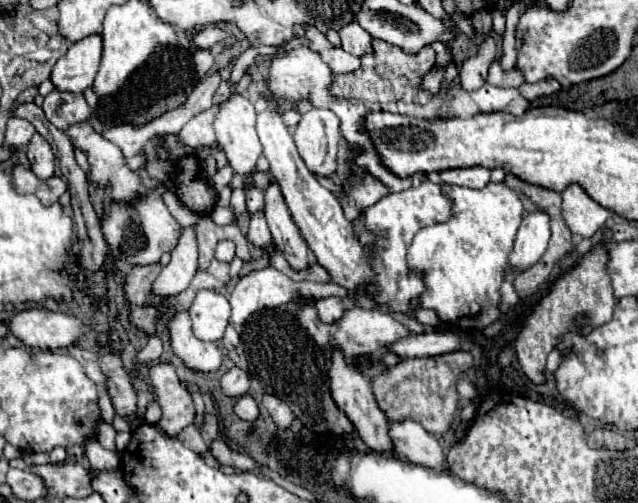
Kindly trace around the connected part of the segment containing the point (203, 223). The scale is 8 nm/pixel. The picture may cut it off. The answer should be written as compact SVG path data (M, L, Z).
M202 217L196 223L196 235L198 235L198 249L200 249L198 269L206 269L208 267L216 243L224 241L224 239L230 239L230 241L236 243L236 251L238 251L238 257L242 261L252 261L246 237L240 233L240 229L236 225L218 227L210 217Z

